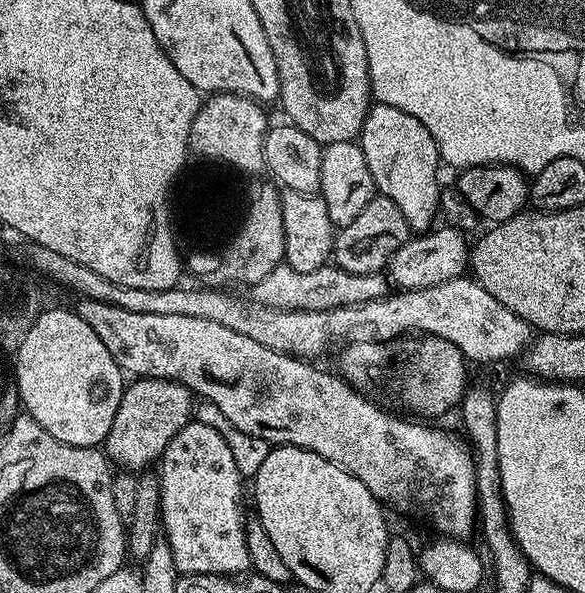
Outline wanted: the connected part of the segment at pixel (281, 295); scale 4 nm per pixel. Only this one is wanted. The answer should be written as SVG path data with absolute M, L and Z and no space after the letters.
M282 264L273 268L259 283L252 285L249 292L251 292L250 297L254 301L269 308L277 308L278 310L328 310L342 306L360 306L369 300L385 298L389 293L389 282L382 273L345 272L340 266L334 264L317 268L317 272L297 272Z

